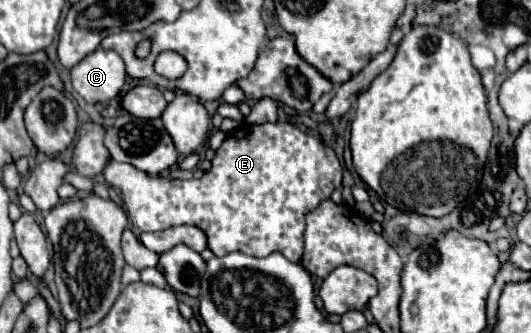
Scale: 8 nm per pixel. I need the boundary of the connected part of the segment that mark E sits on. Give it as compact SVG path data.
M244 122L226 136L222 146L216 150L212 168L198 180L170 180L164 176L150 176L130 164L114 160L110 160L104 168L104 180L122 192L128 218L142 232L192 224L206 232L208 248L216 256L226 256L230 252L242 252L248 256L282 252L288 260L300 262L304 252L304 218L322 200L330 198L335 189L342 187L342 166L334 150L328 148L318 136L306 134L290 122L260 126Z

